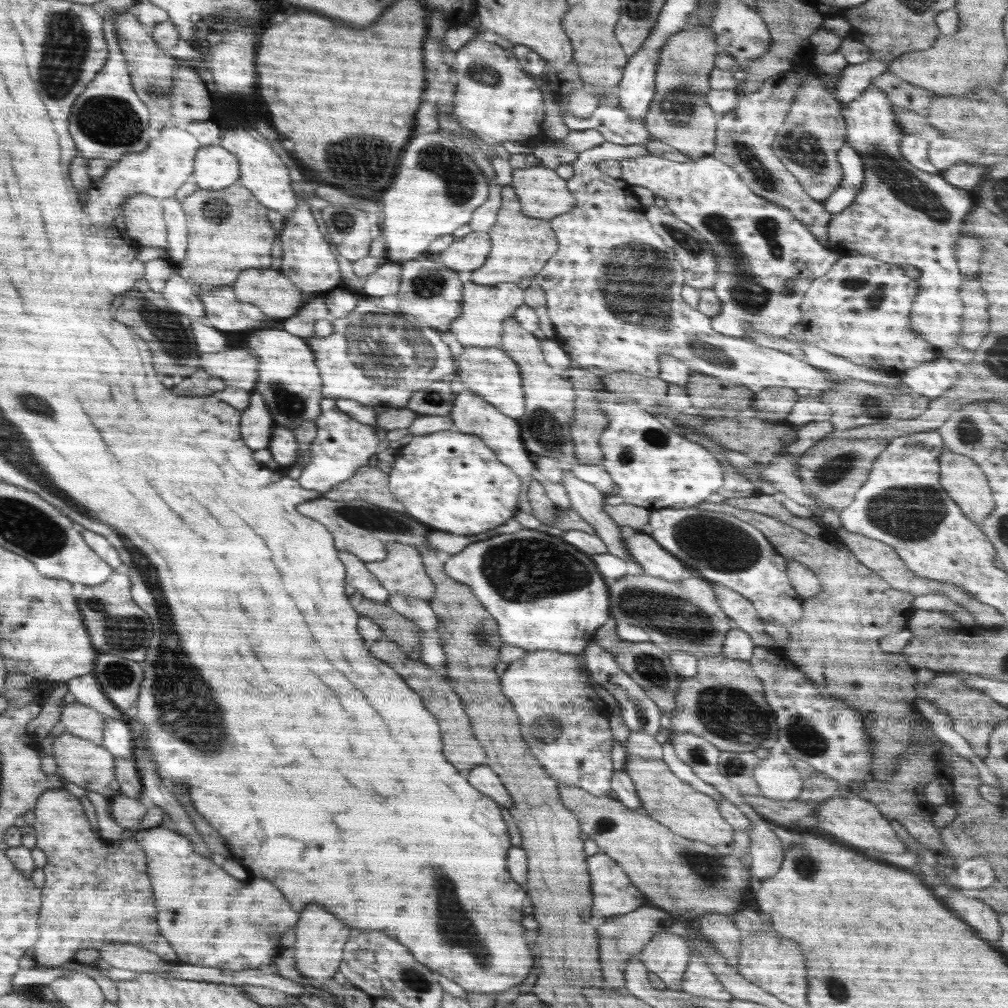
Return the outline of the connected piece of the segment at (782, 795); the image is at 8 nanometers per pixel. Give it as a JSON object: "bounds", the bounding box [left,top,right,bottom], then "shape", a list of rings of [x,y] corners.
{"bounds":[753,750,803,800],"shape":[[[772,750],[753,770],[762,796],[774,800],[797,800],[803,787],[803,772],[793,765],[789,754]]]}

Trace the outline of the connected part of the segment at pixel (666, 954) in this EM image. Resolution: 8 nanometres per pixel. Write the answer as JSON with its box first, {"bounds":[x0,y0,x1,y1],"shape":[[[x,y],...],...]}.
{"bounds":[638,931,690,990],"shape":[[[664,931],[650,939],[638,958],[664,981],[668,990],[681,990],[690,956],[687,943],[684,937]]]}

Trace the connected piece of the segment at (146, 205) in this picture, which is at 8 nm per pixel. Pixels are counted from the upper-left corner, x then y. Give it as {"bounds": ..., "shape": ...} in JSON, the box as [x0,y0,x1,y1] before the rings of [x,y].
{"bounds":[126,196,168,252],"shape":[[[134,196],[134,200],[126,204],[126,216],[130,216],[130,238],[144,246],[158,246],[168,252],[166,226],[158,198]]]}

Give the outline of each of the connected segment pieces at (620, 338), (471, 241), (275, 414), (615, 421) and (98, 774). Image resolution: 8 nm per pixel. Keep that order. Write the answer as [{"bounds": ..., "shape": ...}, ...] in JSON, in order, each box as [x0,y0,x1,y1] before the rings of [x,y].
[{"bounds":[534,141,836,397],"shape":[[[604,141],[580,153],[572,163],[574,175],[567,180],[567,187],[574,195],[576,204],[570,212],[549,220],[558,248],[534,278],[536,284],[546,292],[546,308],[554,328],[558,330],[556,342],[560,344],[560,348],[568,352],[570,358],[578,362],[578,366],[598,377],[626,370],[630,374],[638,372],[642,376],[658,376],[658,356],[670,354],[682,364],[686,362],[686,368],[690,368],[692,372],[702,372],[704,376],[748,386],[754,393],[768,386],[786,386],[794,390],[806,388],[810,397],[816,397],[820,390],[828,390],[836,382],[834,378],[822,376],[812,366],[796,360],[794,355],[758,346],[753,340],[748,340],[748,337],[722,336],[711,327],[709,316],[686,304],[680,296],[685,270],[676,262],[674,251],[652,230],[650,221],[645,217],[646,207],[625,180],[612,178],[598,168],[599,162],[608,159],[620,162],[646,156],[648,153],[650,152],[645,149],[645,145],[619,145]]]},{"bounds":[440,232,491,272],"shape":[[[470,232],[454,242],[440,254],[442,262],[456,272],[473,272],[480,268],[490,252],[491,242],[487,232]]]},{"bounds":[248,329,322,430],"shape":[[[260,329],[248,338],[250,348],[258,355],[260,376],[256,390],[268,408],[274,424],[285,426],[290,430],[298,428],[307,420],[316,420],[320,416],[320,400],[322,397],[322,379],[316,367],[314,353],[306,346],[306,342],[298,336],[288,334],[286,330]]]},{"bounds":[597,388,724,511],"shape":[[[606,388],[604,392],[598,390],[597,393],[600,397],[598,406],[610,420],[599,442],[603,452],[603,460],[600,464],[616,483],[615,495],[622,498],[623,503],[638,505],[649,511],[670,507],[673,504],[686,504],[694,507],[706,501],[710,494],[722,486],[724,473],[722,473],[721,464],[713,454],[708,452],[707,448],[698,446],[678,434],[672,434],[676,431],[670,425],[656,420],[656,417],[648,414],[646,410],[640,410],[638,400],[622,396],[622,393],[608,392]]]},{"bounds":[52,731,121,798],"shape":[[[67,731],[54,739],[52,748],[58,773],[65,780],[105,797],[114,798],[120,794],[121,785],[116,779],[115,756],[109,749],[103,745],[94,744],[93,741],[74,736]]]}]

